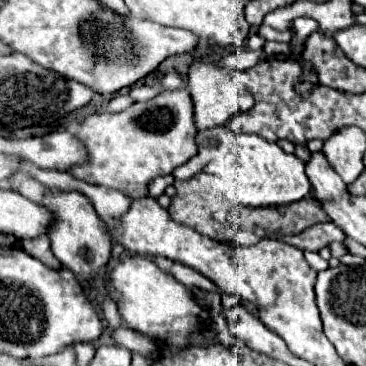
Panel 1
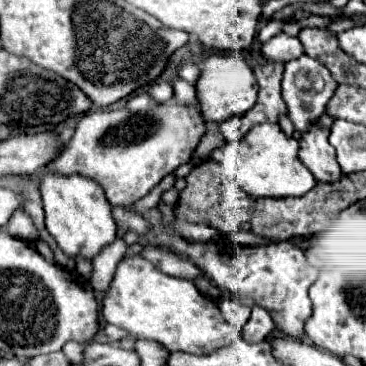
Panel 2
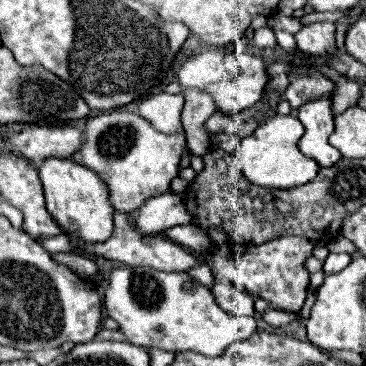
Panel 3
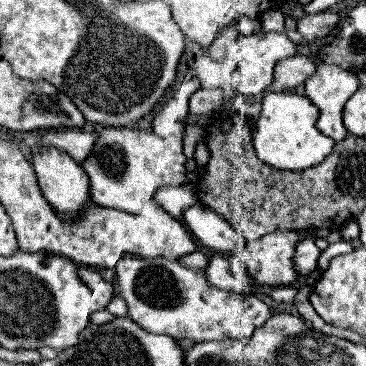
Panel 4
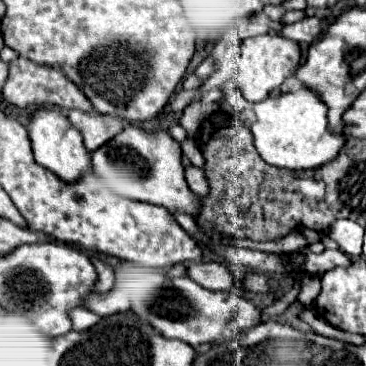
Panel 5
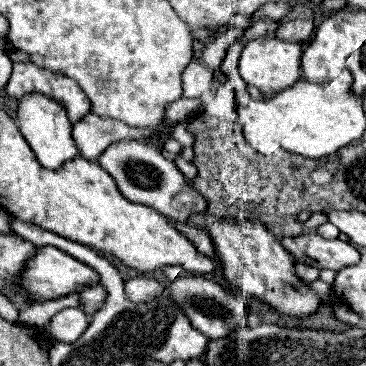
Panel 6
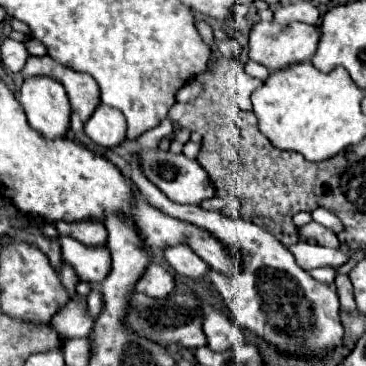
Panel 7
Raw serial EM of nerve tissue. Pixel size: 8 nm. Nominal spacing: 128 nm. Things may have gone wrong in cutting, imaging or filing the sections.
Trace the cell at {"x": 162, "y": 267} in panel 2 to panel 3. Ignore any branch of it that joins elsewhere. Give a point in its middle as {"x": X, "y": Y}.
{"x": 127, "y": 246}

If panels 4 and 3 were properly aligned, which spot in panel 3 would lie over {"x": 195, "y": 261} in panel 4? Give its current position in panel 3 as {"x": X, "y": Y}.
{"x": 191, "y": 270}

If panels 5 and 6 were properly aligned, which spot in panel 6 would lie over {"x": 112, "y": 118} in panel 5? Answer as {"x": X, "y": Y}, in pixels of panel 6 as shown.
{"x": 106, "y": 125}

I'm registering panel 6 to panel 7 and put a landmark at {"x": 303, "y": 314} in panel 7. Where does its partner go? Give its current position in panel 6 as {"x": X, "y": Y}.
{"x": 309, "y": 307}

